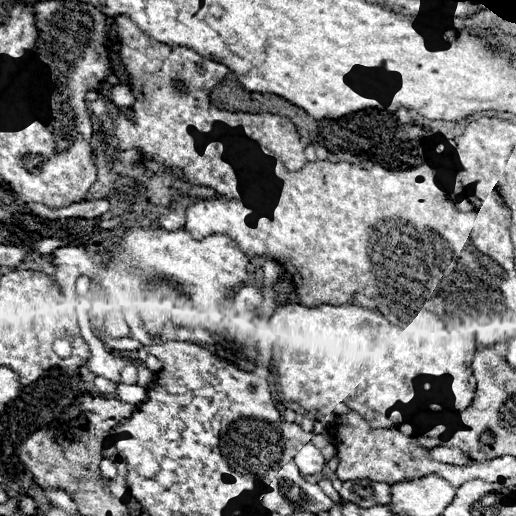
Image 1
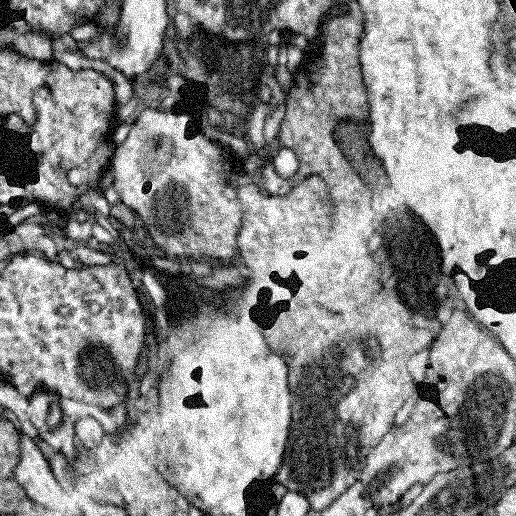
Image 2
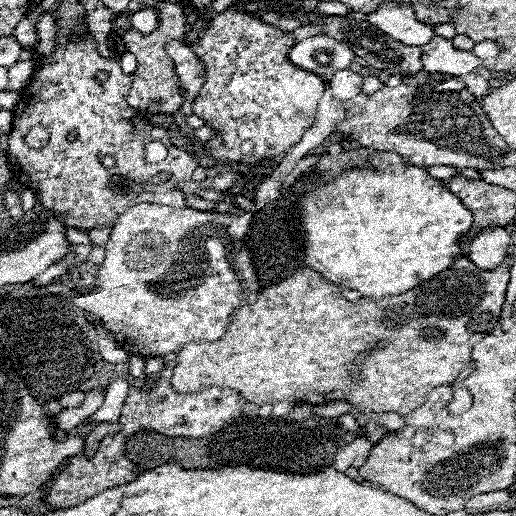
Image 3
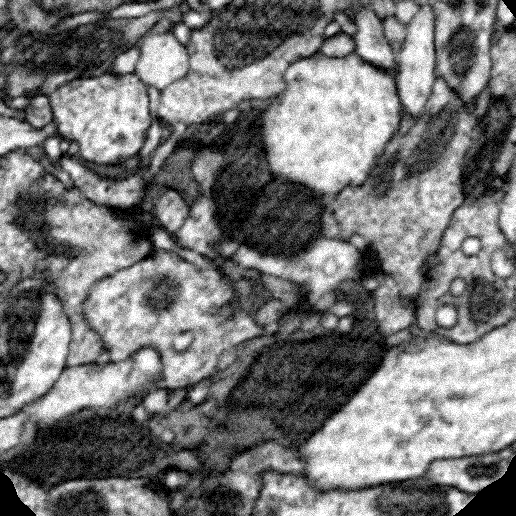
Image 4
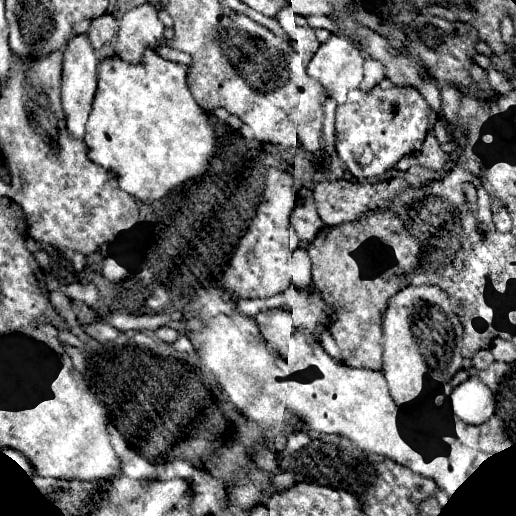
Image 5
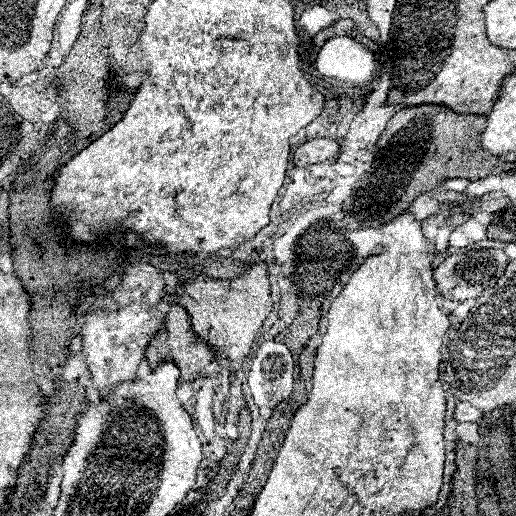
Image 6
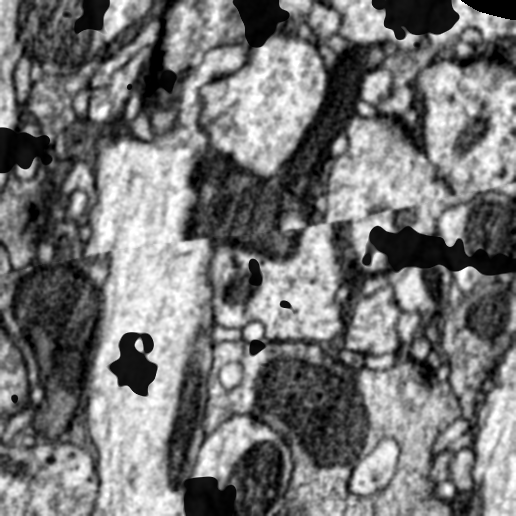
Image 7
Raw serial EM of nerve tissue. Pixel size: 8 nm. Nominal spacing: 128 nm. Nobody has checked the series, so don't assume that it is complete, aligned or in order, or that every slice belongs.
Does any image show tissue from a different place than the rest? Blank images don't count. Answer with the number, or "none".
6

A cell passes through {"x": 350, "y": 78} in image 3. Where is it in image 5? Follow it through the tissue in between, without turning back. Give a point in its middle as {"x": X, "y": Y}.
{"x": 337, "y": 67}

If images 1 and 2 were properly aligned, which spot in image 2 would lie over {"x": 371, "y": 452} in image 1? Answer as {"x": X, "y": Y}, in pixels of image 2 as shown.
{"x": 147, "y": 481}

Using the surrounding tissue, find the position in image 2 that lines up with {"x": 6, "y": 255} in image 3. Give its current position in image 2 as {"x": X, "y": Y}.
{"x": 135, "y": 26}

